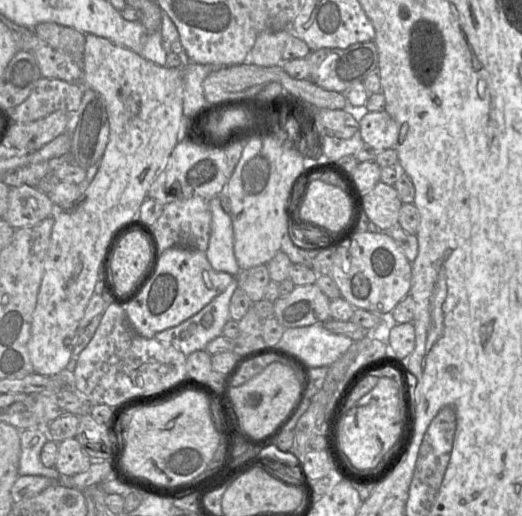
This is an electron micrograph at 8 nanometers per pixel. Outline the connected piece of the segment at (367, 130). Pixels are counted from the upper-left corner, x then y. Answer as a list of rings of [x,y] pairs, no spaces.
[[[385,111],[368,112],[359,121],[360,135],[375,151],[394,149],[398,141],[398,127]]]

